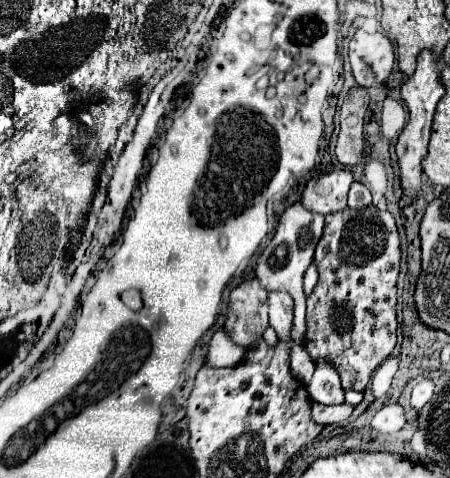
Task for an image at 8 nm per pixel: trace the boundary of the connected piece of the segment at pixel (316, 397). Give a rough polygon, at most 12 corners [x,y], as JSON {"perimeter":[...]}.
{"perimeter":[[327,362],[317,364],[307,390],[319,404],[341,404],[345,390]]}

